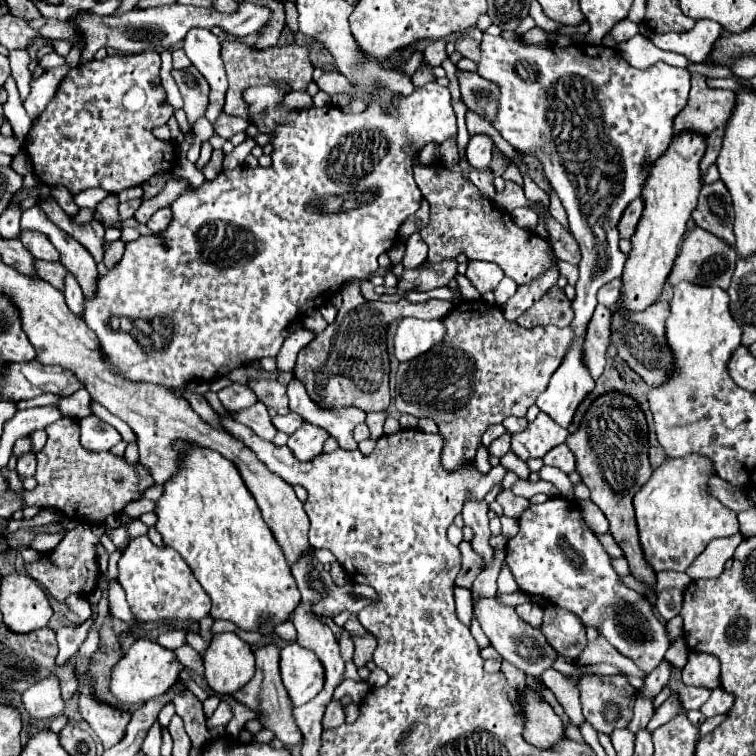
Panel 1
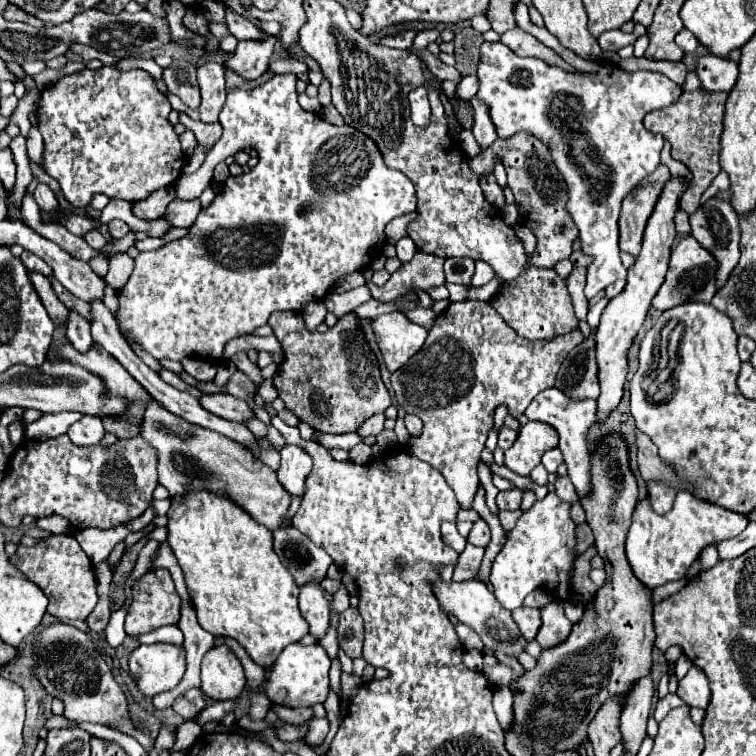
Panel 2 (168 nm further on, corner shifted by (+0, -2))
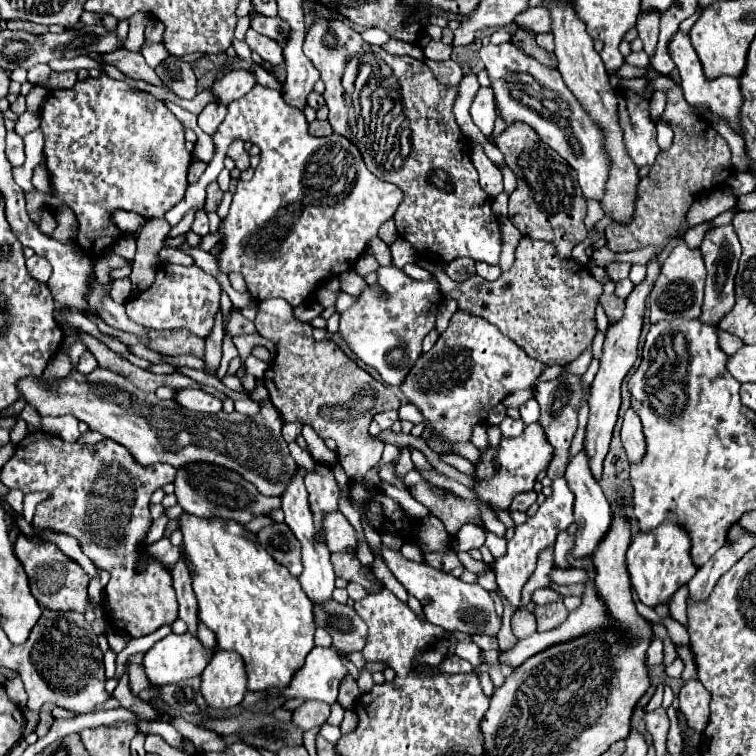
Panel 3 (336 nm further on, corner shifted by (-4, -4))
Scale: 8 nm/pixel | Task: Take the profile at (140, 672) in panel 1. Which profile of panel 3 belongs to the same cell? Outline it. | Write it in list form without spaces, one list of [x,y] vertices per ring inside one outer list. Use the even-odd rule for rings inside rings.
[[[189,631],[183,635],[171,633],[145,653],[143,669],[153,685],[169,685],[201,675],[211,657],[213,651],[205,649]]]

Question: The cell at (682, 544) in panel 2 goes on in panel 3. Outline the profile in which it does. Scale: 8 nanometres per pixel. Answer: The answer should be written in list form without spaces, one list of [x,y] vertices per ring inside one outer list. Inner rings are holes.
[[[663,521],[657,529],[649,533],[637,533],[627,551],[627,569],[631,577],[633,591],[639,595],[641,603],[655,607],[657,603],[667,603],[669,597],[685,585],[697,571],[689,557],[689,535],[677,521]]]

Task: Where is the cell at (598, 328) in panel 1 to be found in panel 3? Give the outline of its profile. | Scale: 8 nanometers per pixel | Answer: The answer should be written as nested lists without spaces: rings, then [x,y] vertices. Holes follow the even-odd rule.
[[[569,373],[569,375],[565,375],[565,381],[553,379],[553,381],[543,381],[535,387],[539,391],[539,393],[535,391],[535,399],[541,405],[539,423],[543,425],[543,431],[549,439],[549,443],[555,447],[555,457],[547,467],[547,477],[553,481],[557,477],[563,477],[563,473],[565,473],[565,467],[569,463],[569,445],[571,445],[575,429],[577,429],[577,413],[579,413],[581,403],[587,403],[587,399],[589,399],[589,387],[583,387],[581,379],[583,379],[581,375]]]

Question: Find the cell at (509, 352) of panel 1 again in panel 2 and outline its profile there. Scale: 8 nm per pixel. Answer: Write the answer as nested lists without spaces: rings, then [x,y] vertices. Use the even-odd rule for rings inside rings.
[[[485,301],[451,303],[447,311],[437,315],[435,327],[429,331],[421,351],[417,351],[417,355],[413,355],[401,369],[391,375],[391,385],[399,407],[405,413],[421,417],[423,421],[421,435],[411,437],[405,447],[411,455],[435,467],[445,477],[447,485],[455,491],[459,505],[463,509],[469,509],[479,487],[477,465],[481,449],[487,441],[487,433],[493,427],[495,407],[505,403],[513,417],[523,415],[537,393],[553,387],[561,361],[565,361],[567,353],[581,341],[583,335],[579,329],[561,335],[561,339],[551,339],[549,343],[529,341],[519,337],[509,325],[505,325],[505,321]]]

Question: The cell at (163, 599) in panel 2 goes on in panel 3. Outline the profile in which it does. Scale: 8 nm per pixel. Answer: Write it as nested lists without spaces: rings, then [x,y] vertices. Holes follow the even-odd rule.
[[[33,431],[17,443],[15,455],[1,469],[1,481],[9,489],[23,493],[49,493],[49,497],[37,505],[33,525],[37,531],[53,529],[75,535],[81,551],[95,567],[111,573],[103,607],[117,629],[131,637],[143,637],[177,619],[177,599],[169,569],[155,561],[149,561],[145,571],[135,569],[141,539],[153,523],[149,499],[165,483],[175,481],[173,465],[137,465],[123,445],[109,439],[95,445],[75,445],[49,433]]]

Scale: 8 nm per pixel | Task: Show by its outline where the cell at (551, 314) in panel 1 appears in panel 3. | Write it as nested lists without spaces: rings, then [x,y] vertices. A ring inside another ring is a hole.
[[[523,237],[515,249],[515,263],[509,273],[497,281],[485,281],[479,275],[463,283],[451,281],[441,265],[419,259],[417,265],[429,269],[447,299],[457,299],[459,309],[469,311],[497,325],[503,335],[513,339],[533,359],[545,365],[561,365],[577,359],[595,335],[595,305],[603,285],[595,281],[587,267],[573,259],[561,259],[547,241]]]

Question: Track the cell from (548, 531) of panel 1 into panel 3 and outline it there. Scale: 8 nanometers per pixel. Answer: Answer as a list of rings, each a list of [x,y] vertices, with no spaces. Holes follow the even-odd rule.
[[[555,479],[553,481],[553,495],[545,499],[545,503],[539,507],[537,515],[529,517],[523,525],[515,527],[513,539],[507,541],[507,553],[501,555],[493,565],[495,575],[497,575],[499,593],[503,595],[503,599],[507,599],[507,603],[513,609],[521,607],[521,589],[525,587],[527,579],[533,575],[539,553],[547,547],[553,547],[557,535],[561,531],[565,531],[571,523],[573,523],[573,493],[567,487],[565,479]]]

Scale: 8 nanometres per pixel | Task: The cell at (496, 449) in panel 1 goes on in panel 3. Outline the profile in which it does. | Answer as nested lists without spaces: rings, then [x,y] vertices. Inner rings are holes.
[[[505,417],[505,419],[503,419],[503,423],[499,425],[499,429],[501,429],[503,437],[517,437],[517,435],[521,435],[521,433],[523,433],[525,423],[523,423],[521,419],[511,419],[511,417]]]

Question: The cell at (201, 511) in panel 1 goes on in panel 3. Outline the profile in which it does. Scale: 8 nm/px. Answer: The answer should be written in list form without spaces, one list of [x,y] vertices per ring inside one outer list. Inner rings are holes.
[[[183,513],[179,519],[179,529],[183,533],[183,555],[193,577],[193,591],[199,601],[199,619],[217,635],[217,649],[237,651],[247,669],[247,689],[265,691],[267,687],[289,685],[293,673],[303,665],[309,651],[315,647],[315,619],[313,603],[301,589],[297,577],[289,569],[277,565],[255,541],[255,533],[247,531],[237,521],[223,521],[217,517],[203,519]]]

